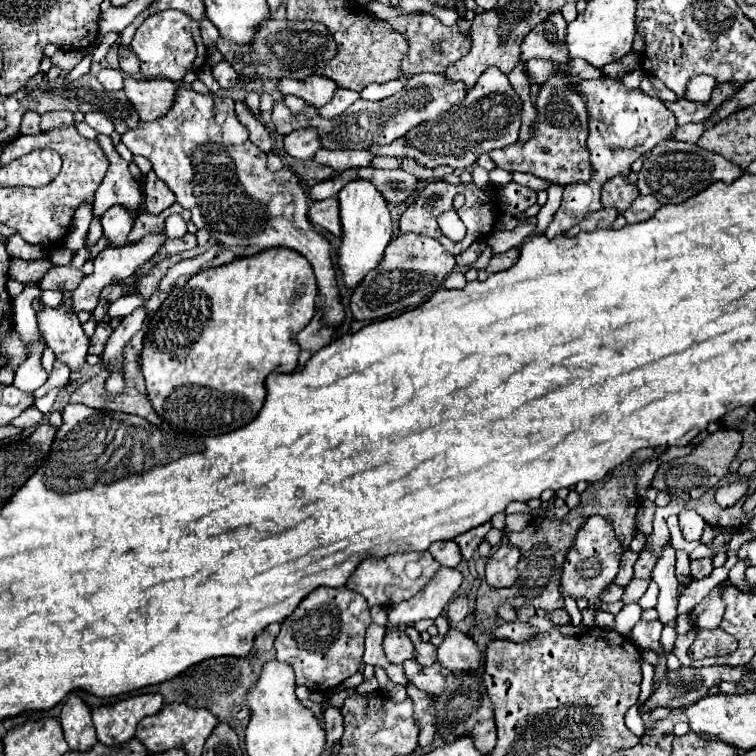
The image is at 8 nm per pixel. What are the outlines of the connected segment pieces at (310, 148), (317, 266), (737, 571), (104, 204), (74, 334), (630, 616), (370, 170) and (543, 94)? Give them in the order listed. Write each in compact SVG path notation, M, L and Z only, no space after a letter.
M298 129L284 137L286 155L290 155L298 161L312 159L318 149L320 149L320 139L318 139L316 129Z
M180 87L180 93L176 93L176 101L172 103L172 109L170 109L164 117L160 117L160 119L156 119L156 121L150 121L150 123L142 123L142 121L140 121L140 125L138 125L136 129L128 129L128 131L122 135L122 143L132 151L132 155L142 155L142 157L146 157L146 159L152 163L152 169L156 171L158 179L162 179L162 181L172 189L172 193L176 195L176 201L178 201L182 207L190 209L194 225L196 225L198 229L208 229L208 233L210 233L218 243L228 245L228 247L260 247L260 249L286 247L286 249L292 249L292 251L300 253L302 257L306 257L306 259L310 261L314 273L316 273L318 289L320 289L320 293L324 295L324 309L322 309L322 311L324 311L324 323L326 323L326 325L332 325L332 327L338 327L338 325L342 323L342 319L344 319L344 307L342 307L342 303L340 303L338 289L336 289L336 273L334 273L334 265L332 265L332 257L330 257L330 243L328 243L326 237L320 235L320 233L314 229L314 225L308 221L308 215L306 215L306 213L308 213L308 203L310 203L310 201L308 201L308 195L306 195L304 187L300 185L300 179L298 179L290 169L280 169L280 171L276 171L276 173L272 173L272 171L266 169L266 153L260 151L260 149L248 139L248 129L236 119L234 101L232 101L230 97L200 95L200 93L192 91L190 87Z
M736 561L736 565L730 569L730 573L728 573L728 577L730 577L730 581L734 583L734 585L738 585L740 589L746 585L746 581L744 581L744 571L748 569L750 565L748 565L748 561Z
M98 135L98 143L110 159L110 167L104 181L100 183L100 189L96 191L94 215L102 215L112 205L124 205L128 209L138 209L138 213L144 213L144 197L138 191L138 183L128 171L128 163L122 161L122 157L116 153L110 137Z
M62 293L58 307L44 305L38 313L38 329L46 345L54 351L56 359L66 363L72 371L80 369L88 355L88 337L82 331L82 325L76 313L68 313L70 293Z
M636 603L624 605L624 609L614 617L614 631L618 631L622 637L628 637L634 625L641 620L640 606Z
M358 167L356 179L370 181L376 189L380 189L384 201L388 201L388 207L396 207L414 197L418 193L418 183L420 183L420 179L402 169L390 171L374 167Z
M564 73L548 79L542 85L540 95L536 99L536 109L538 109L538 123L534 127L532 139L522 145L514 143L490 151L494 165L512 173L514 171L532 173L540 179L546 179L562 187L578 181L588 181L590 179L590 153L586 149L588 109L584 99L578 93L574 93Z

